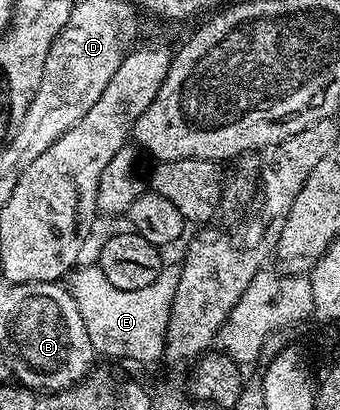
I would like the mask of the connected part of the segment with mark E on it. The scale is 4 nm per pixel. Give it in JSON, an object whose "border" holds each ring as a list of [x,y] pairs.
{"border":[[[94,263],[79,264],[68,277],[70,294],[76,307],[80,307],[80,319],[84,319],[84,327],[88,327],[88,339],[92,339],[95,354],[127,357],[130,361],[154,361],[165,354],[166,328],[177,286],[177,272],[170,267],[163,268],[156,283],[148,283],[148,287],[140,287],[140,291],[120,291],[120,287],[112,287],[104,271]]]}

